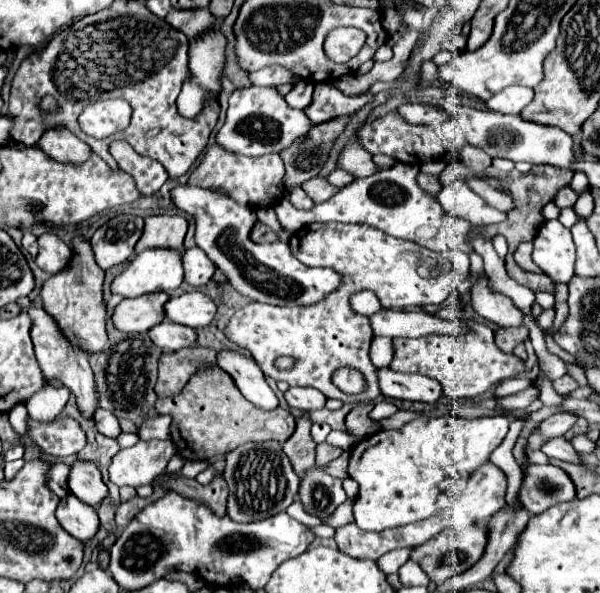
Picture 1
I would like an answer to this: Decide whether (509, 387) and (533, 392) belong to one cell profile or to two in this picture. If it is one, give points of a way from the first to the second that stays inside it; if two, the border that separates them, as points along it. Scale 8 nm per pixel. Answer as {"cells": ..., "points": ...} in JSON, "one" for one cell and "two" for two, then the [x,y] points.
{"cells":"two","points":[[498,401],[499,399],[514,395],[519,391],[525,390],[528,386],[534,384]]}

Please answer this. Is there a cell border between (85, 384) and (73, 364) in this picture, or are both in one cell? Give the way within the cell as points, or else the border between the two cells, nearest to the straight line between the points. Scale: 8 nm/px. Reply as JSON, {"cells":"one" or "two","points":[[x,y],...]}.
{"cells":"one","points":[[79,373]]}

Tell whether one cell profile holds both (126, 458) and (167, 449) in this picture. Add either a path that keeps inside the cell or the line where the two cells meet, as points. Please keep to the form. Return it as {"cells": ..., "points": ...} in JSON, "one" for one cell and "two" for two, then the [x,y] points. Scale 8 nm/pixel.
{"cells":"one","points":[[161,447],[168,445]]}

